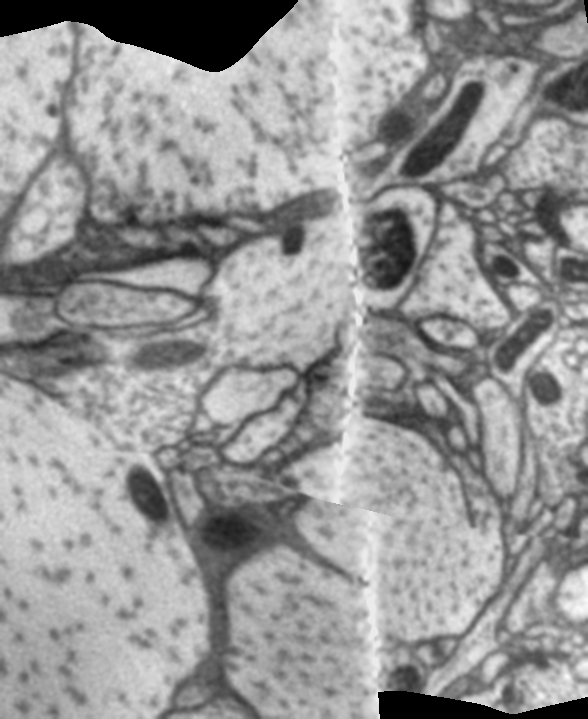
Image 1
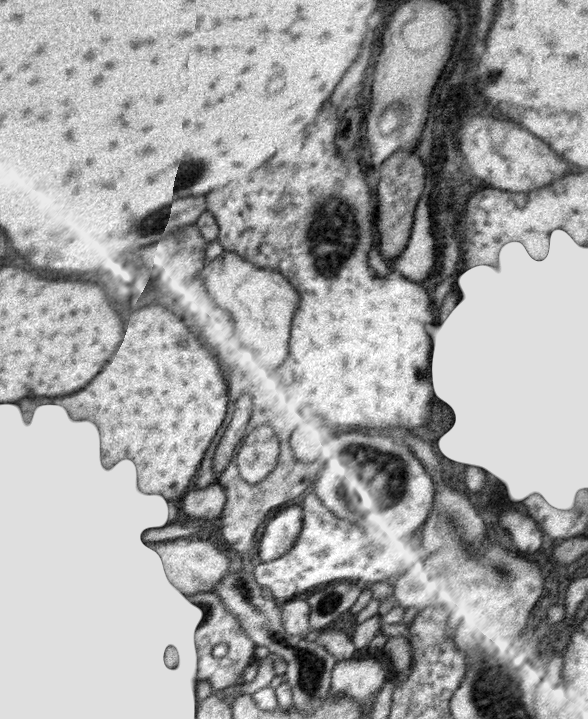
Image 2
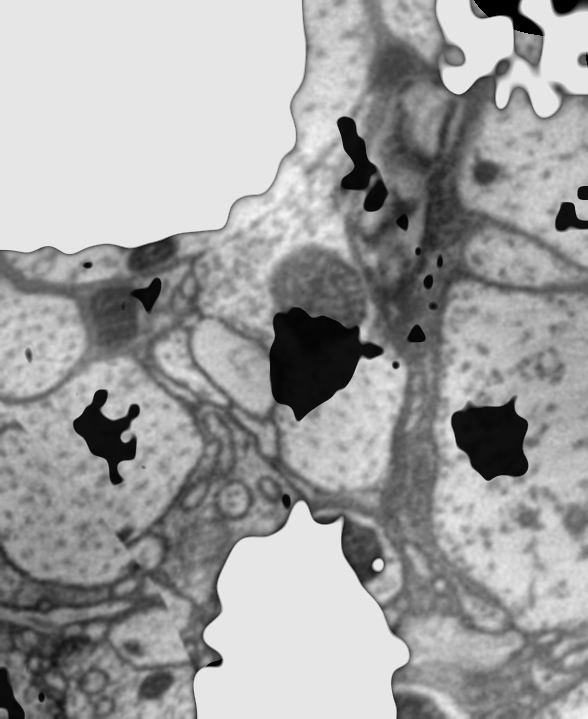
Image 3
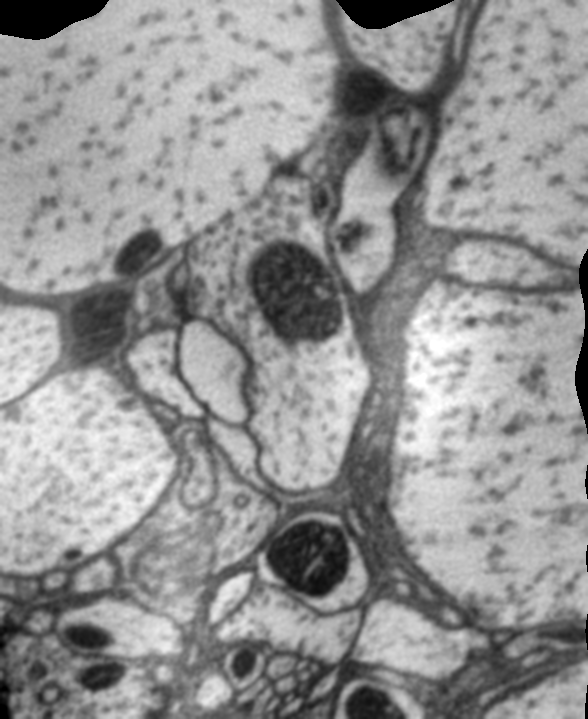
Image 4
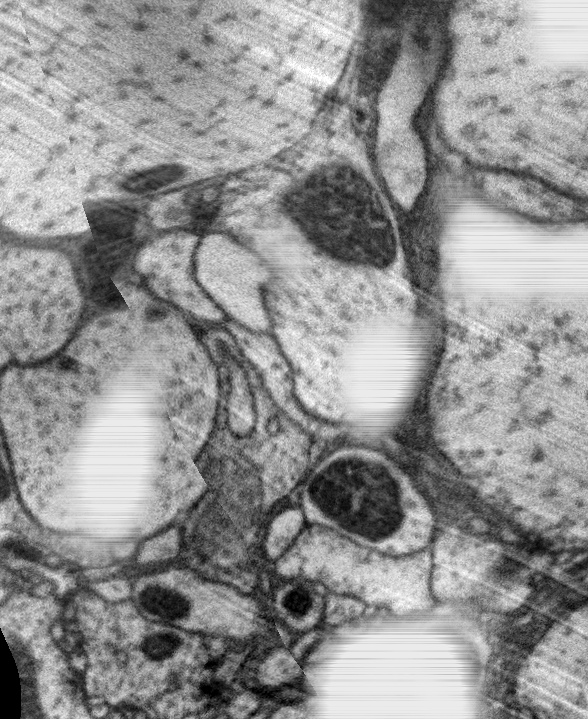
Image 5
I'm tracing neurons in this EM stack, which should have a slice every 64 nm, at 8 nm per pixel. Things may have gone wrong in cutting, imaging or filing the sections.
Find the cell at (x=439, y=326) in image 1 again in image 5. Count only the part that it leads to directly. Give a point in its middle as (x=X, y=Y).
(x=284, y=528)

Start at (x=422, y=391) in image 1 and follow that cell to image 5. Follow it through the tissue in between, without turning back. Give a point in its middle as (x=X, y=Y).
(x=166, y=547)

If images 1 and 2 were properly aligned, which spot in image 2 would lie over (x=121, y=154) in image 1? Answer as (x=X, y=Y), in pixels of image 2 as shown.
(x=541, y=218)

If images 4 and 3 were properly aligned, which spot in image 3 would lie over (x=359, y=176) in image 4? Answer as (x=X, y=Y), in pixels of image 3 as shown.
(x=384, y=153)

